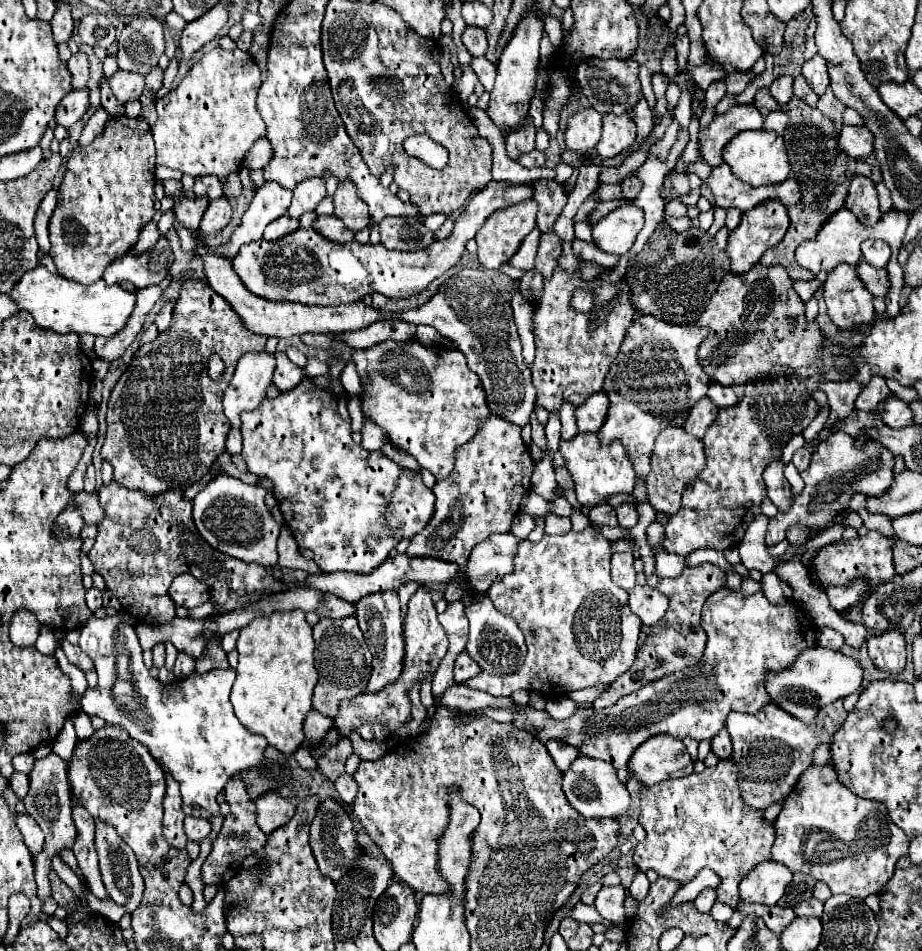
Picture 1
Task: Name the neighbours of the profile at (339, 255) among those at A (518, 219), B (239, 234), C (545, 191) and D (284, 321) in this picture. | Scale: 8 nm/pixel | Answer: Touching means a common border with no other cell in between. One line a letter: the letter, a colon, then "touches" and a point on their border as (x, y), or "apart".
A: touches (498, 210)
B: touches (244, 244)
C: touches (533, 189)
D: touches (285, 300)

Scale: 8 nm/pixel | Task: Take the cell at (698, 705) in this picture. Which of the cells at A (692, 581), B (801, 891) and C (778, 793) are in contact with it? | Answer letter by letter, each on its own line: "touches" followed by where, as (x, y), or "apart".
A: touches (686, 666)
B: apart
C: touches (744, 712)

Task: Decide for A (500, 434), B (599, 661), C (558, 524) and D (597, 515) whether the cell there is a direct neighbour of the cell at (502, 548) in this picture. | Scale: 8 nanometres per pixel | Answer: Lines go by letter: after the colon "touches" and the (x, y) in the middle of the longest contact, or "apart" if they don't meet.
A: touches (482, 542)
B: touches (510, 572)
C: apart
D: apart

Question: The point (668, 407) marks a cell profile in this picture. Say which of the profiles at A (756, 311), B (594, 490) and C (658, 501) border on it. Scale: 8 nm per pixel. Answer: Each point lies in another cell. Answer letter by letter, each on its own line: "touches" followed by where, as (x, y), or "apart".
A: touches (698, 350)
B: touches (628, 455)
C: touches (651, 455)

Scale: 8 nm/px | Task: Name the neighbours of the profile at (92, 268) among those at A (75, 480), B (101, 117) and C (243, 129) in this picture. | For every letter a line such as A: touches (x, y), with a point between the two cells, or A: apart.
A: apart
B: touches (96, 136)
C: touches (154, 146)

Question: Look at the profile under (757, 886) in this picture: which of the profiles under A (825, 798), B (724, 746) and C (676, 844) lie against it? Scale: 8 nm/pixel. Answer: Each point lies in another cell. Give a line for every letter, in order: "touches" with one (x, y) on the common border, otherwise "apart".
A: touches (783, 864)
B: apart
C: touches (747, 874)

